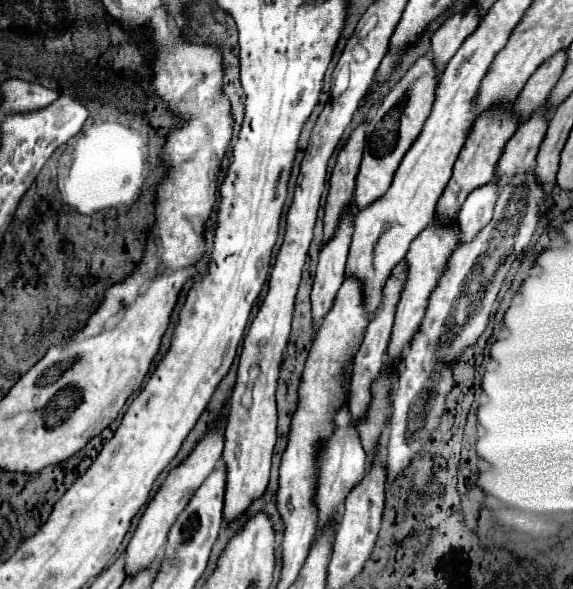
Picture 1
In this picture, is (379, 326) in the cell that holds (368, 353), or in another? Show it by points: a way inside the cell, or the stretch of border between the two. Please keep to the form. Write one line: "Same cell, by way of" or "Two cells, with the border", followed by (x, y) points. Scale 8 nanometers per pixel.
Same cell, by way of (375, 340)

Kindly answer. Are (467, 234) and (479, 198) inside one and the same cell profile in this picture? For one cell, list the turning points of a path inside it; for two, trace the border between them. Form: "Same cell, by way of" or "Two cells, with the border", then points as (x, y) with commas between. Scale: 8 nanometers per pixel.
Same cell, by way of (474, 217)

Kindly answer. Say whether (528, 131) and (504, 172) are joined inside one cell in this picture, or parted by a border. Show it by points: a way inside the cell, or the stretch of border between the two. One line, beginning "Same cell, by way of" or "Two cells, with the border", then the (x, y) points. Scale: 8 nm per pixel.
Same cell, by way of (514, 150)

